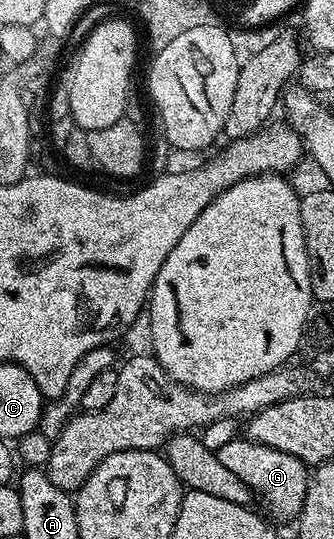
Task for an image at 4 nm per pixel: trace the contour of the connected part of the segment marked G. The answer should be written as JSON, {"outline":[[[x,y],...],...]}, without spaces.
{"outline":[[[244,437],[227,441],[227,445],[223,445],[223,449],[216,452],[219,461],[223,461],[223,466],[231,469],[231,473],[235,473],[235,477],[239,477],[243,485],[251,488],[259,503],[261,499],[262,505],[270,511],[268,514],[274,520],[296,520],[298,513],[303,509],[303,497],[307,497],[307,485],[311,474],[310,468],[303,461],[299,461],[299,457],[291,457],[291,453],[271,449]]]}

